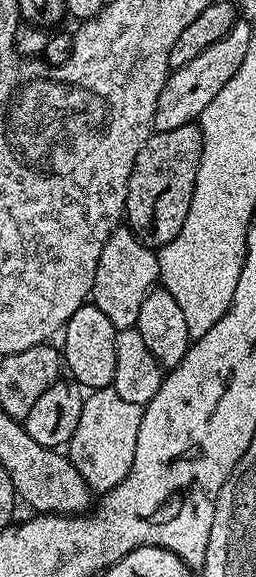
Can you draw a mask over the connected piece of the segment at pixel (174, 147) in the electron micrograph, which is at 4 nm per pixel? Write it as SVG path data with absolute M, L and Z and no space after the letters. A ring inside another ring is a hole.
M192 123L173 131L152 132L145 147L137 151L137 163L129 175L125 225L145 247L158 251L177 239L177 231L185 227L202 150L203 136L198 124Z

